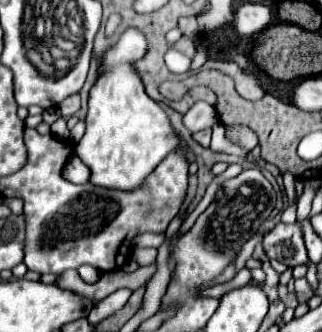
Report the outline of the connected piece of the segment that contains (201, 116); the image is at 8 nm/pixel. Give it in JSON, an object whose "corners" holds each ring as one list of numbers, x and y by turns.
{"corners":[[205,101,195,103,195,105,183,115,183,125,185,125,191,133,201,131,201,129,209,129,209,127,213,127,215,123,219,123,217,111,215,111,215,107,211,107,211,105,205,103]]}

